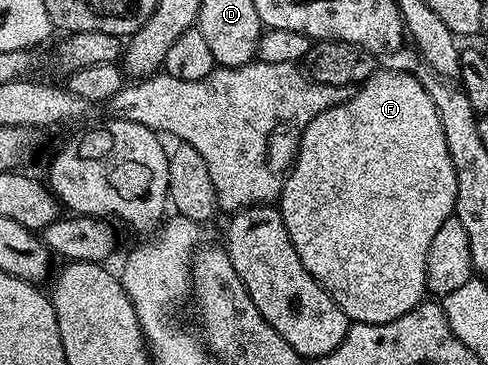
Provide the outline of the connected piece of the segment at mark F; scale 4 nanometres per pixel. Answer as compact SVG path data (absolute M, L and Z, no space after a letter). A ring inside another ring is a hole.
M377 71L349 94L343 103L334 105L310 125L300 138L300 149L284 180L284 188L278 200L278 210L286 225L286 233L290 233L290 241L306 269L326 289L326 293L346 313L352 323L389 323L406 313L410 313L425 298L428 282L426 281L426 253L430 253L430 241L434 241L442 221L453 218L456 209L456 178L454 165L450 161L450 149L446 149L446 133L442 133L442 121L438 117L438 109L434 101L430 101L430 93L422 89L419 78L408 71Z

